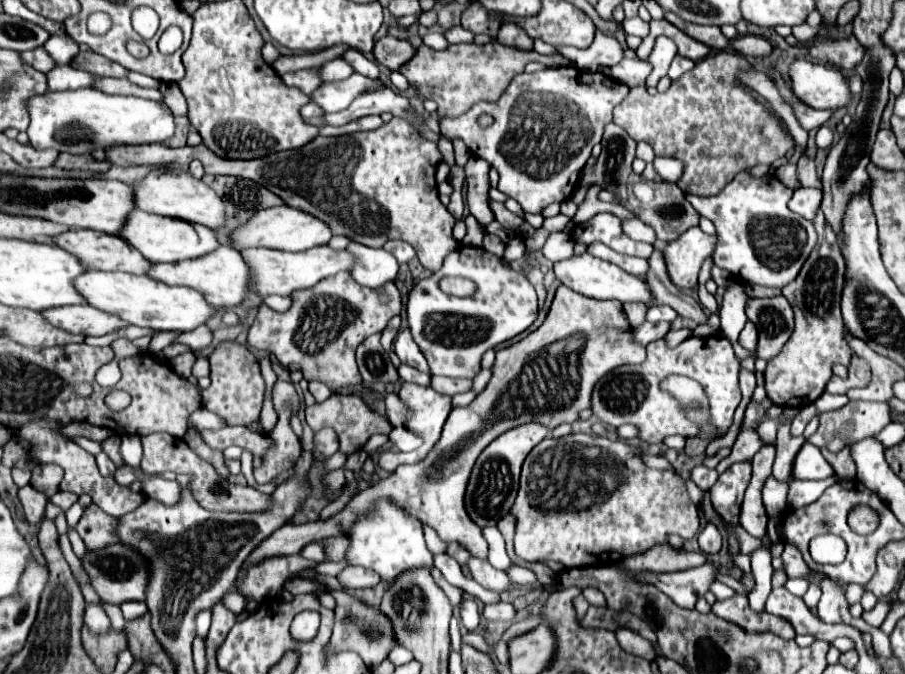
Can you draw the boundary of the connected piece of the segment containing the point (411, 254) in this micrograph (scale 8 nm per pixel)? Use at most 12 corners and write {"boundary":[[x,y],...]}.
{"boundary":[[389,240],[383,248],[397,258],[409,262],[415,258],[411,244],[403,240]]}

